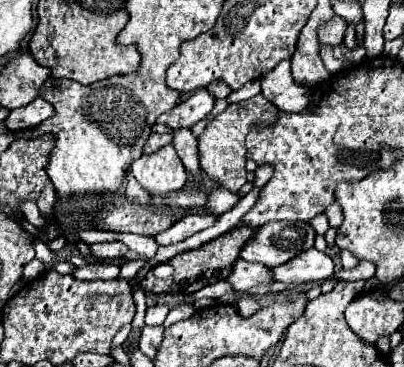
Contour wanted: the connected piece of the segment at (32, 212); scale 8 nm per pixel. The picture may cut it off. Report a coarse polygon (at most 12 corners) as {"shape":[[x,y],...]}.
{"shape":[[24,201],[20,209],[26,221],[34,227],[44,227],[46,219],[40,217],[36,203]]}

